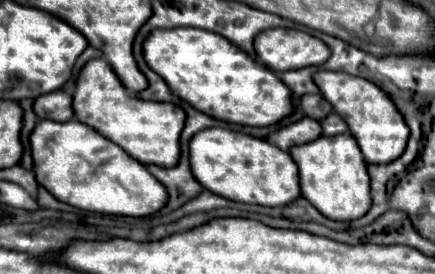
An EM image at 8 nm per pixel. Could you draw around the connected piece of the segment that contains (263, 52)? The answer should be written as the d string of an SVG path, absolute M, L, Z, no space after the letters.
M296 28L264 30L256 36L254 48L258 60L274 72L318 66L330 58L330 48L320 38Z

